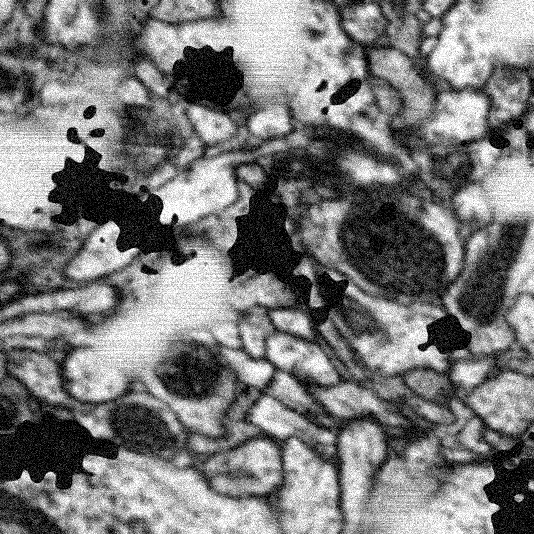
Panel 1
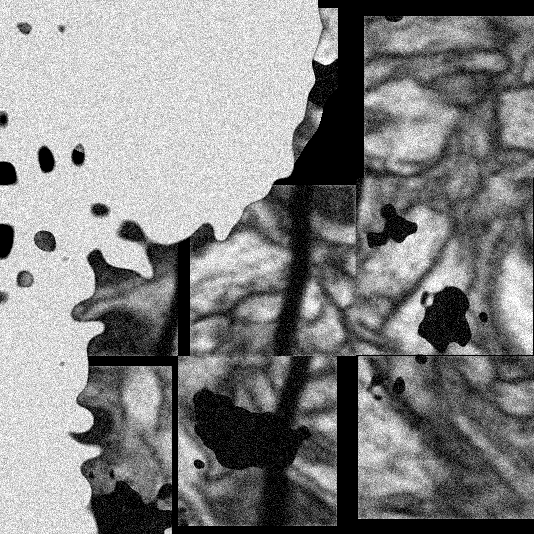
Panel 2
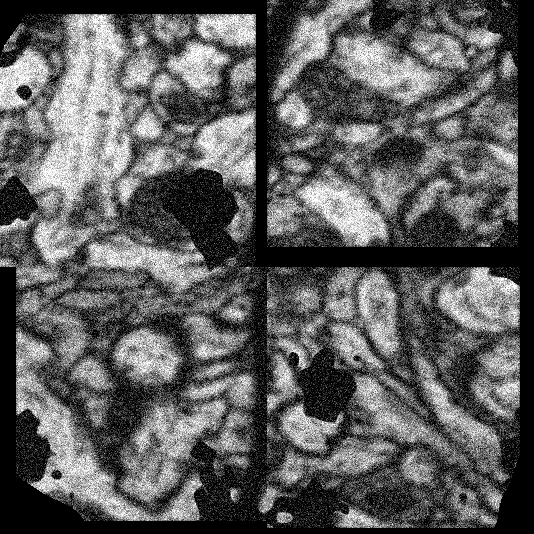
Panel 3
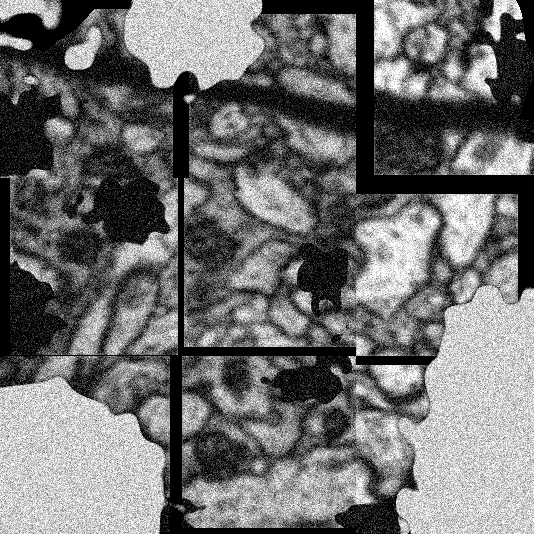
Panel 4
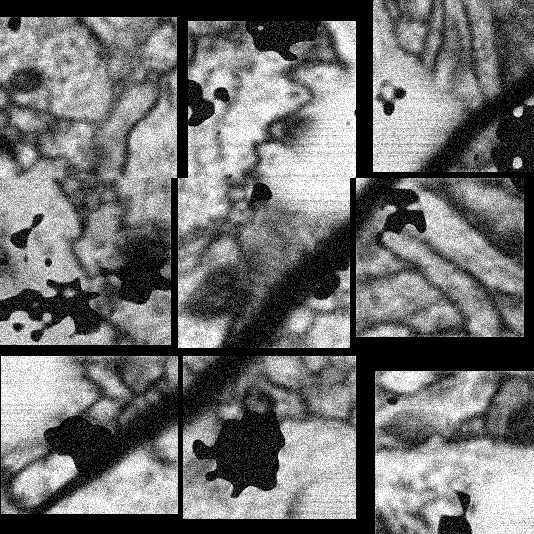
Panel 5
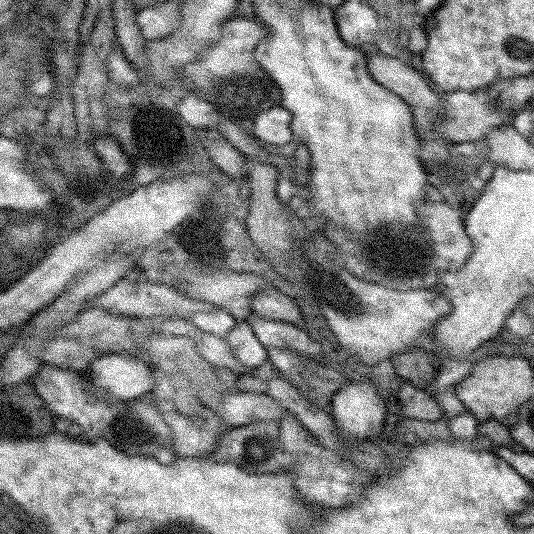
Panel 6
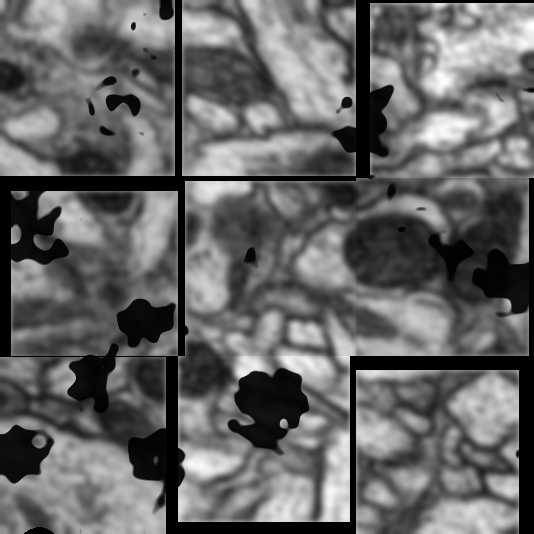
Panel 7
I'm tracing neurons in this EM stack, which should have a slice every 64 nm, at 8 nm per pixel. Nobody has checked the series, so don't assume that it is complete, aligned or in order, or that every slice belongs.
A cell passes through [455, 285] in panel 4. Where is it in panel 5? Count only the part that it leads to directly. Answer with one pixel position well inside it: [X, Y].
[109, 382]

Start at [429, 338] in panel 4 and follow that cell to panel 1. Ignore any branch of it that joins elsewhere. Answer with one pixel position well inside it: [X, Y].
[431, 411]

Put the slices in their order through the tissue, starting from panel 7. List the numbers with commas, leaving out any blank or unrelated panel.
7, 2, 1, 3, 4, 6, 5

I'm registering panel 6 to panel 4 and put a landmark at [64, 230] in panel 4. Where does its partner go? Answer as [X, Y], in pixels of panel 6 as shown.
[78, 163]

